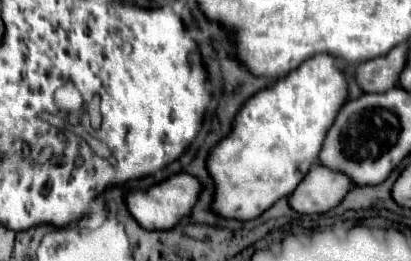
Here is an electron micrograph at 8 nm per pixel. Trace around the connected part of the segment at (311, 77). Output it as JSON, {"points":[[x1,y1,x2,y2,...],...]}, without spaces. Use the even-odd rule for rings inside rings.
{"points":[[327,54,313,56,311,60,303,62,299,68,291,70,287,76,279,78,271,86,259,90,253,98,245,102,243,110,235,118,231,134,211,150,207,160,207,170,217,186,213,202,215,212,225,218,253,220,261,216,267,208,271,208,277,200,291,196,299,180,303,180,311,166,319,162,319,148,323,148,323,136,327,134,327,128,331,128,335,112,339,112,341,104,349,100,345,72,333,62,335,58]]}

